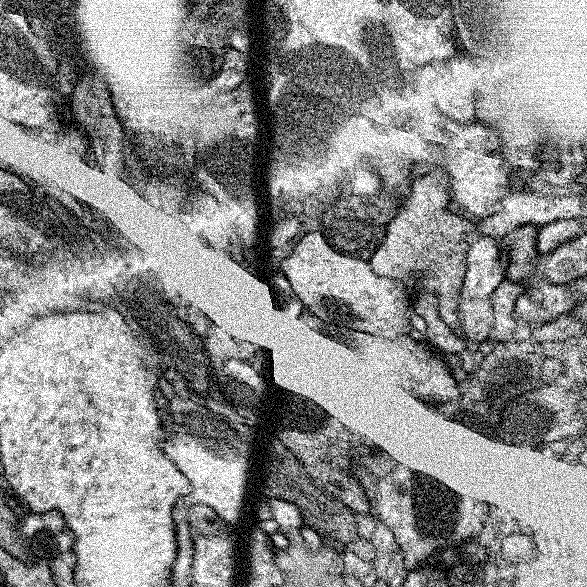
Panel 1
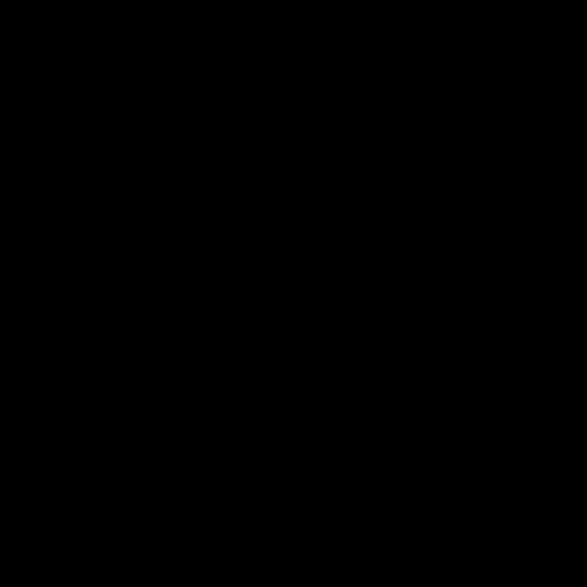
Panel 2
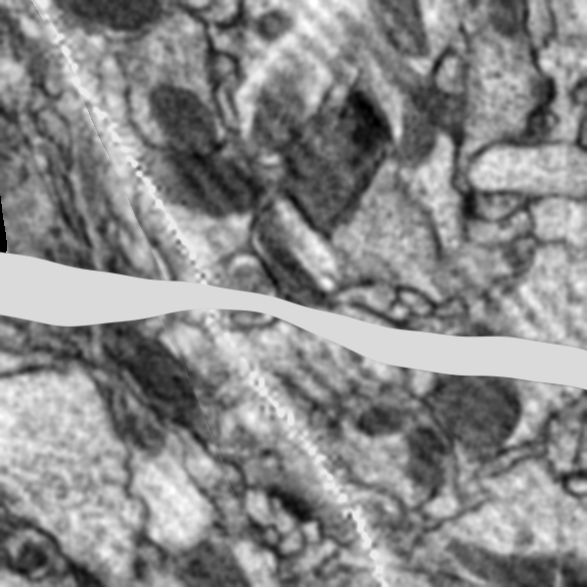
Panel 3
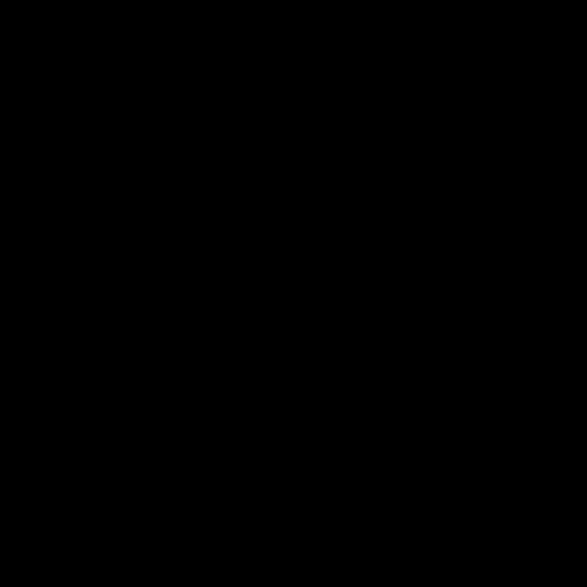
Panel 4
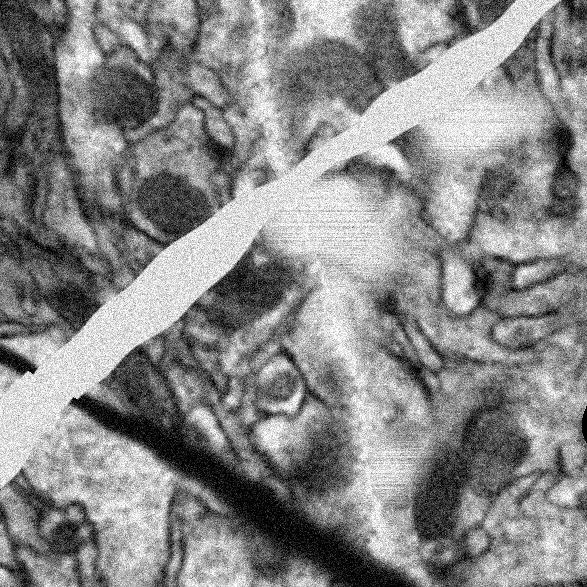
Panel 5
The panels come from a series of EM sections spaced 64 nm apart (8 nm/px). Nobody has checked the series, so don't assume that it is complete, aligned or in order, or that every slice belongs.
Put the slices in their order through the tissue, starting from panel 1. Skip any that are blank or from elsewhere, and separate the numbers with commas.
1, 5, 3

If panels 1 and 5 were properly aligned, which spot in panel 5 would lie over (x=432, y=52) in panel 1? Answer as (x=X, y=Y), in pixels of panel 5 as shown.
(x=436, y=34)

